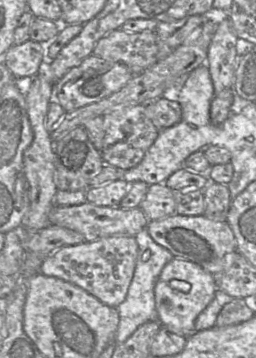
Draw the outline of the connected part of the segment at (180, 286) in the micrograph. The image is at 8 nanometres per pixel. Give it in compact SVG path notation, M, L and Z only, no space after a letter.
M173 258L163 267L154 287L157 320L170 331L188 337L195 332L198 315L214 299L217 290L214 275L193 262Z

